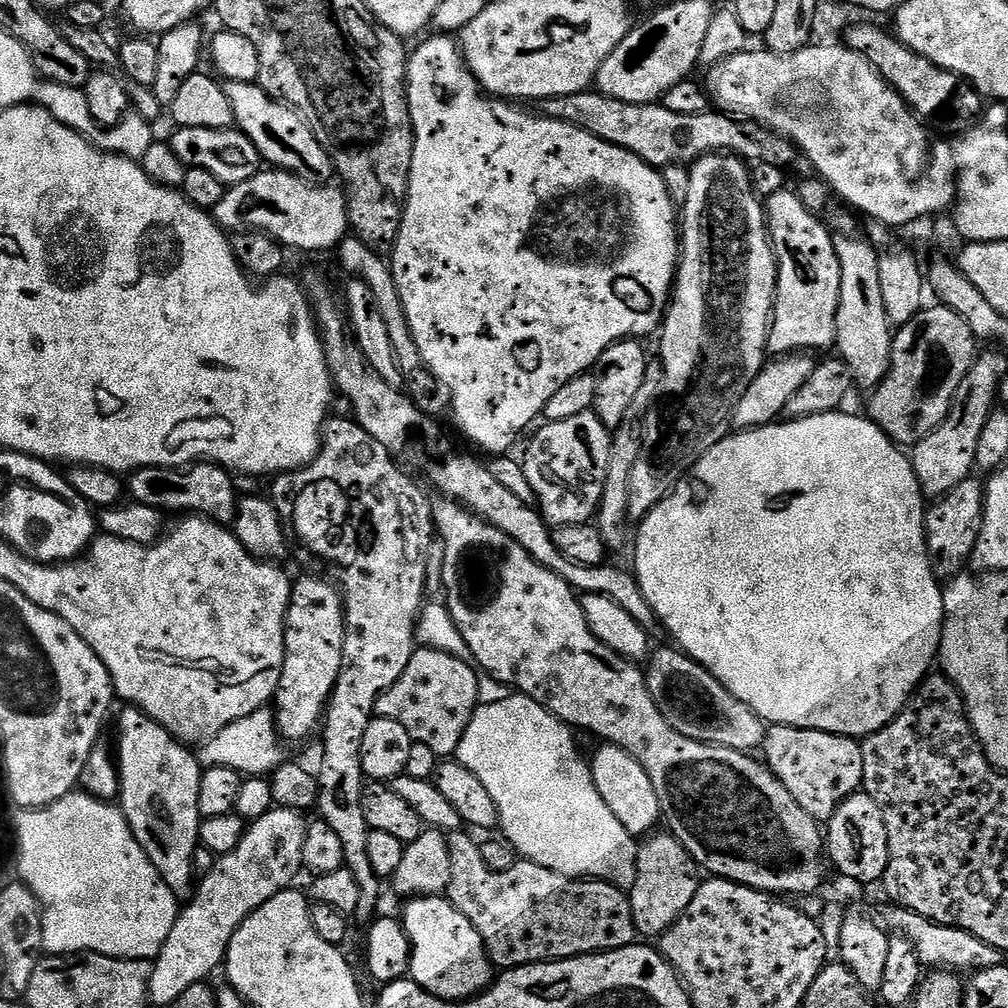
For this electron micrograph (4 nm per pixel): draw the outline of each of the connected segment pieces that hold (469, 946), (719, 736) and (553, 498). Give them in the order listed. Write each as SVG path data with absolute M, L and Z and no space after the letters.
M443 895L418 896L407 901L402 915L404 932L408 935L408 942L412 947L412 957L408 962L410 978L418 988L426 990L431 996L439 1000L459 1002L479 996L494 979L494 965L488 958L488 951L484 949L482 938L474 926L470 926L470 918L466 914L458 914L458 910Z
M675 647L672 648L660 648L657 652L655 649L647 657L648 668L643 669L644 681L650 690L650 698L654 698L654 706L658 706L662 718L666 718L666 722L670 722L670 726L674 726L674 730L678 730L678 734L682 734L686 738L694 738L694 742L713 744L719 748L733 748L736 752L755 753L755 748L757 751L764 742L765 721L748 711L744 704L738 698L734 698L734 694L730 694L721 684L715 682L696 684L697 665L683 652Z
M590 411L575 418L562 418L562 422L541 423L532 434L532 441L522 455L522 467L535 507L545 524L561 528L589 523L599 509L604 489L606 462L612 445L609 429Z

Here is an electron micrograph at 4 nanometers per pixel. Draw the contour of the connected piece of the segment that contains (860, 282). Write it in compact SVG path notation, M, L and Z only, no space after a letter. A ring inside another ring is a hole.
M844 240L836 244L836 257L840 267L840 297L834 348L840 351L837 352L839 359L844 360L852 372L855 387L868 394L880 385L888 370L894 335L894 326L886 314L886 302L882 302L882 286L878 279L880 256L868 244Z

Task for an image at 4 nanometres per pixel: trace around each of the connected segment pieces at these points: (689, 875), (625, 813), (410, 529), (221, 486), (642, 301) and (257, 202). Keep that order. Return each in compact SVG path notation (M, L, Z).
M671 834L656 835L649 835L636 849L636 877L630 889L632 921L641 937L659 938L690 906L701 885L696 880L698 865L684 845Z
M607 742L599 746L601 748L590 759L590 767L594 786L602 796L602 802L610 806L610 814L614 814L614 818L618 818L618 822L622 822L622 826L626 826L632 836L640 838L651 833L655 829L652 827L661 823L662 813L658 794L654 794L654 786L651 785L646 770L642 770L642 766L638 766L638 762L634 762L626 750Z
M329 418L324 421L324 430L322 433L322 443L320 453L304 468L298 468L295 472L279 473L271 481L272 493L270 499L275 504L276 509L280 512L280 518L284 521L284 527L287 535L293 541L297 540L310 555L316 560L325 560L328 564L333 564L331 579L338 585L338 591L344 597L344 649L342 650L342 670L338 674L338 682L332 691L332 697L328 699L328 707L322 717L322 732L324 730L324 749L320 752L320 772L315 773L316 781L320 789L318 790L319 819L326 822L326 826L330 826L338 833L338 842L342 842L342 854L344 855L344 863L350 870L350 874L354 874L354 882L358 882L360 889L358 890L358 910L355 914L357 921L364 920L368 922L377 915L376 903L380 900L380 884L381 877L374 874L373 867L370 866L370 858L366 858L366 838L369 834L368 823L366 822L366 814L362 814L362 794L366 787L366 777L362 770L362 762L360 755L362 754L362 738L366 735L366 726L374 718L376 711L376 699L386 691L390 686L394 686L394 682L398 682L398 678L402 676L402 670L406 670L406 662L410 662L413 652L416 651L418 645L416 643L416 617L419 616L424 596L424 579L428 576L428 564L424 561L424 555L428 552L428 547L434 544L434 525L432 522L432 507L430 500L420 493L419 488L408 478L409 473L393 458L386 450L386 446L382 446L382 442L378 442L374 438L370 438L370 434L366 434L366 430L362 430L362 426L358 426L356 421L351 418L345 420L335 420Z
M197 462L182 468L138 468L126 480L126 492L135 503L159 508L165 514L195 514L216 524L231 525L236 519L238 495L233 473L219 464Z
M448 34L433 35L429 40L421 39L419 41L421 44L416 49L414 47L411 49L408 57L408 72L404 76L404 83L408 90L408 119L412 122L412 157L410 158L410 174L408 175L408 192L404 196L404 213L400 219L400 233L396 243L390 249L390 267L394 286L398 286L398 298L402 302L402 310L406 314L406 322L410 326L410 334L416 343L418 354L422 358L425 368L431 372L432 377L436 380L437 385L446 389L447 395L450 397L450 412L452 408L452 416L456 419L457 430L474 447L481 448L482 451L488 452L487 454L504 454L509 451L508 447L515 442L516 435L523 428L529 427L528 429L531 429L541 419L546 402L550 402L550 397L561 386L566 386L566 382L570 382L570 378L583 376L589 370L595 369L598 358L611 344L617 344L620 340L645 338L644 336L650 335L652 331L653 335L661 327L670 303L670 291L673 289L674 279L678 271L678 214L671 196L667 193L666 182L661 173L657 169L651 168L642 158L638 158L634 154L630 154L630 150L622 150L602 138L594 138L594 134L590 134L586 130L575 128L561 120L549 120L543 114L531 116L530 113L523 112L520 109L523 107L517 106L515 103L505 102L503 99L493 98L485 94L480 85L473 79L472 72L469 71L468 64L464 60L464 54L460 51L459 43Z
M259 170L252 178L229 187L225 191L222 202L218 202L214 210L214 219L221 228L232 234L262 232L288 250L297 248L300 252L324 252L327 248L335 249L350 232L347 199L339 187L332 187L309 184L305 180L299 180L296 176L290 175L289 172Z

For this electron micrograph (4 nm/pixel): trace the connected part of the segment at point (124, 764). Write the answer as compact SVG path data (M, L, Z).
M128 706L123 710L125 712L116 724L120 733L116 736L116 748L114 747L116 772L120 775L118 807L124 813L138 846L142 846L144 856L150 858L154 870L158 870L162 882L166 882L172 892L187 893L194 884L192 859L194 850L200 844L202 817L198 810L198 786L202 765L193 753L192 756L188 753L191 751L185 745L175 740L162 725L154 722L140 709Z

